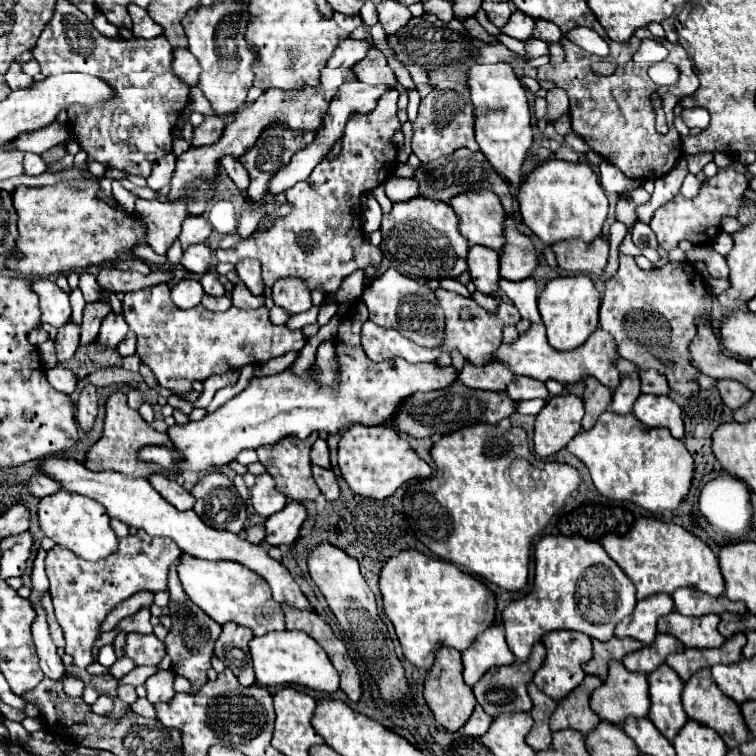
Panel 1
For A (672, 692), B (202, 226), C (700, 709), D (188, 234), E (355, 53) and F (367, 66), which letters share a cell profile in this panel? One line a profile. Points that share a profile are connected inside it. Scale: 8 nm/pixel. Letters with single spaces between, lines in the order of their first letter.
A
B D
C
E
F

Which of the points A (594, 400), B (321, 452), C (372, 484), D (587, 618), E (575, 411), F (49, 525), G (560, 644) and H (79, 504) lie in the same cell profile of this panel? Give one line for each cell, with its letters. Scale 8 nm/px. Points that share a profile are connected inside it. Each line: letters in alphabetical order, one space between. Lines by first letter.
A
B
C
D
E
F H
G

